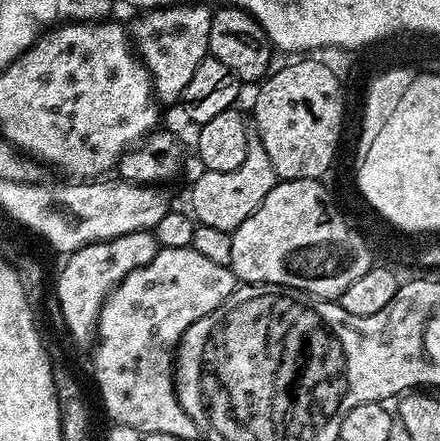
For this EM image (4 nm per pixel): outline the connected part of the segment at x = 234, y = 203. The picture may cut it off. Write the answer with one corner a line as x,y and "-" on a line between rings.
255,132
248,135
248,147
246,148
246,160
242,160
242,165
234,168
234,172
214,172
213,170
204,170
196,178
196,183
192,186
192,207
190,213
199,225
209,226
210,228
222,228
222,232
231,234
266,200
266,196
276,187
276,173
274,164
270,164
270,156
266,156
266,148
262,148
260,138

